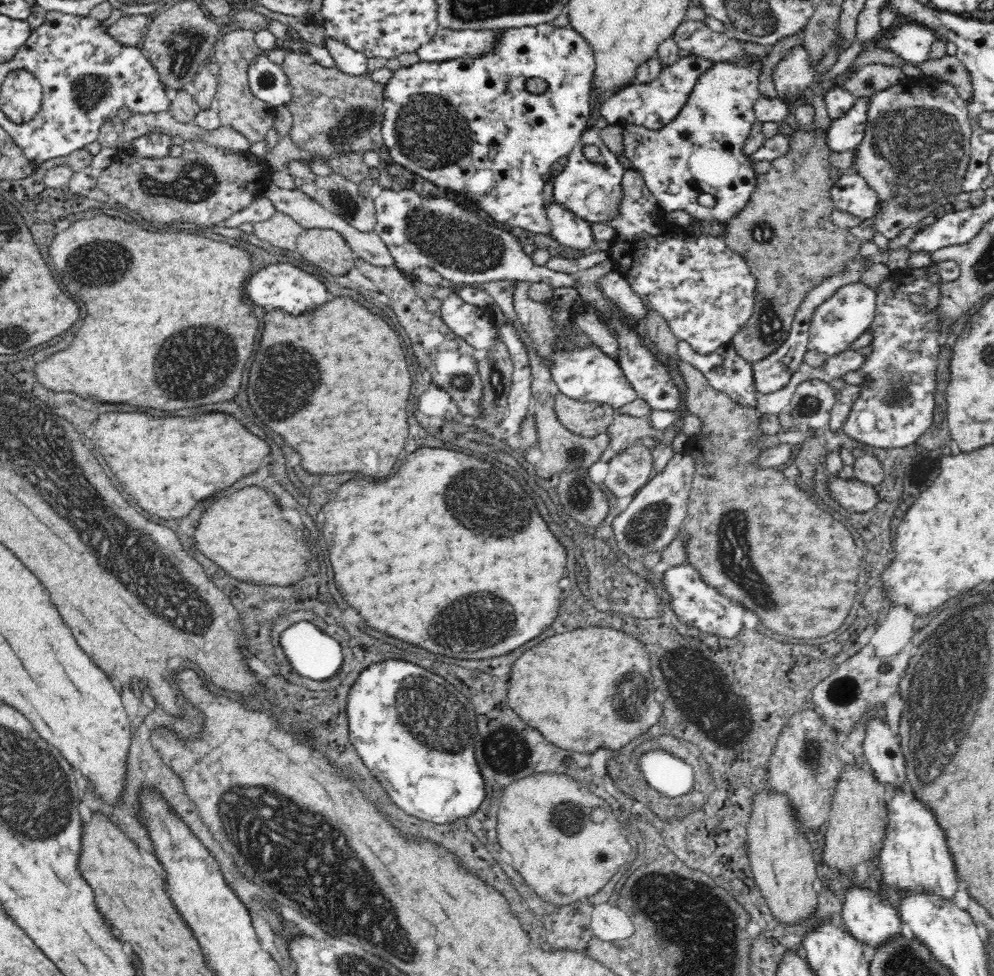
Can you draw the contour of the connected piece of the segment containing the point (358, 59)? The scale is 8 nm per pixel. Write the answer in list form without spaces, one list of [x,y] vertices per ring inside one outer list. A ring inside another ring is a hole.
[[[327,34],[324,36],[323,44],[334,59],[338,70],[352,76],[360,76],[367,72],[368,58],[363,52],[356,52],[347,44],[338,42]]]

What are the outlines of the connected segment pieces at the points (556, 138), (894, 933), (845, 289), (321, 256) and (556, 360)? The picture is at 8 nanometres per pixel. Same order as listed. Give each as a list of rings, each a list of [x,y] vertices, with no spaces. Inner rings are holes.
[[[553,23],[536,26],[525,26],[524,28],[500,30],[500,38],[494,44],[491,52],[484,52],[480,56],[464,56],[444,62],[418,62],[410,68],[401,67],[393,72],[392,78],[385,84],[383,92],[383,105],[385,108],[385,119],[381,128],[383,143],[390,153],[390,159],[404,168],[408,168],[414,174],[420,174],[422,178],[434,182],[436,186],[446,188],[448,192],[456,192],[466,202],[474,202],[480,210],[484,210],[498,220],[509,226],[520,226],[524,230],[530,230],[536,234],[551,234],[551,224],[547,217],[547,206],[544,202],[543,176],[550,173],[552,164],[572,152],[574,145],[580,140],[584,128],[590,120],[590,92],[592,91],[592,80],[594,78],[595,56],[592,47],[570,26],[564,28],[554,27]],[[530,78],[542,78],[548,82],[545,93],[532,93],[526,88],[526,80]]]
[[[852,885],[850,892],[845,896],[846,901],[843,904],[841,923],[848,934],[864,945],[870,955],[870,952],[875,952],[878,947],[902,936],[902,927],[900,927],[902,920],[896,914],[896,910],[888,904],[888,901],[881,898],[880,895],[876,895],[876,893],[879,894],[877,889],[873,891],[856,888],[856,885]]]
[[[860,281],[842,286],[822,305],[816,307],[811,316],[809,341],[818,353],[832,356],[850,350],[853,342],[870,329],[876,316],[876,292]]]
[[[315,228],[298,235],[297,251],[307,262],[332,276],[348,275],[355,267],[355,254],[340,233]]]
[[[597,345],[578,349],[560,349],[553,358],[551,373],[559,392],[578,402],[596,402],[620,408],[638,399],[635,388],[625,377],[621,366]]]

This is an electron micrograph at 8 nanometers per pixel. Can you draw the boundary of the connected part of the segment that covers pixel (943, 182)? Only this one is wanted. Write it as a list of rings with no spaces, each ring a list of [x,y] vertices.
[[[940,81],[936,86],[925,82],[912,86],[896,85],[871,96],[866,130],[855,149],[857,173],[865,178],[880,196],[880,210],[874,220],[877,231],[889,241],[901,235],[910,224],[920,222],[933,211],[942,209],[960,194],[964,172],[968,168],[971,150],[971,118],[964,99],[953,84]]]

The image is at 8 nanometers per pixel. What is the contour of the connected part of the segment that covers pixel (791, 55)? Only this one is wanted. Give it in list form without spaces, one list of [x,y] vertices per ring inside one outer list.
[[[800,45],[790,49],[778,62],[773,82],[781,97],[805,97],[815,80],[816,69],[811,66],[808,51]]]

